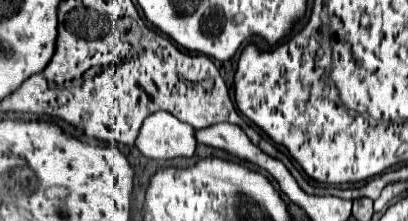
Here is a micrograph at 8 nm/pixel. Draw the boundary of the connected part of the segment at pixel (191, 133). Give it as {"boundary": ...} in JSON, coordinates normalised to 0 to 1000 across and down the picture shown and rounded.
{"boundary":[[[380,507],[350,552],[331,661],[350,706],[380,724],[468,715],[483,670],[478,579],[424,516]]]}

